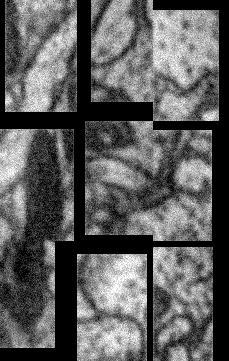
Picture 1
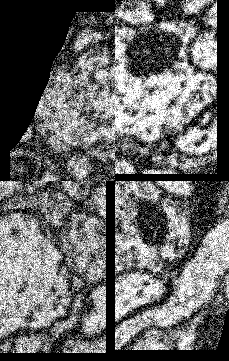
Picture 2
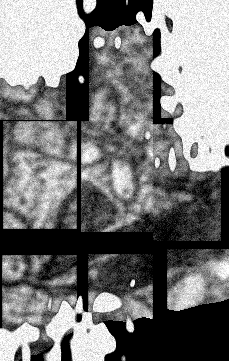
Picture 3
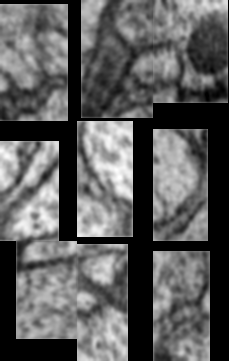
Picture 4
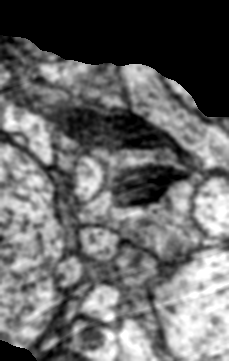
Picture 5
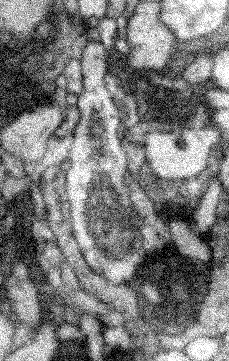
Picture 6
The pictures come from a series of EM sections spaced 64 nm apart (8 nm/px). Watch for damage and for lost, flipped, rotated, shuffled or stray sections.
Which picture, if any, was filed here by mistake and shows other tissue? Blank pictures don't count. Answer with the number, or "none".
6

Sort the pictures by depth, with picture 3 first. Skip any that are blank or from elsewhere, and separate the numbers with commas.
3, 1, 5, 2, 4

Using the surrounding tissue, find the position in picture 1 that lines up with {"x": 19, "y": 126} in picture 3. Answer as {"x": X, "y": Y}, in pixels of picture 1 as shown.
{"x": 179, "y": 101}

